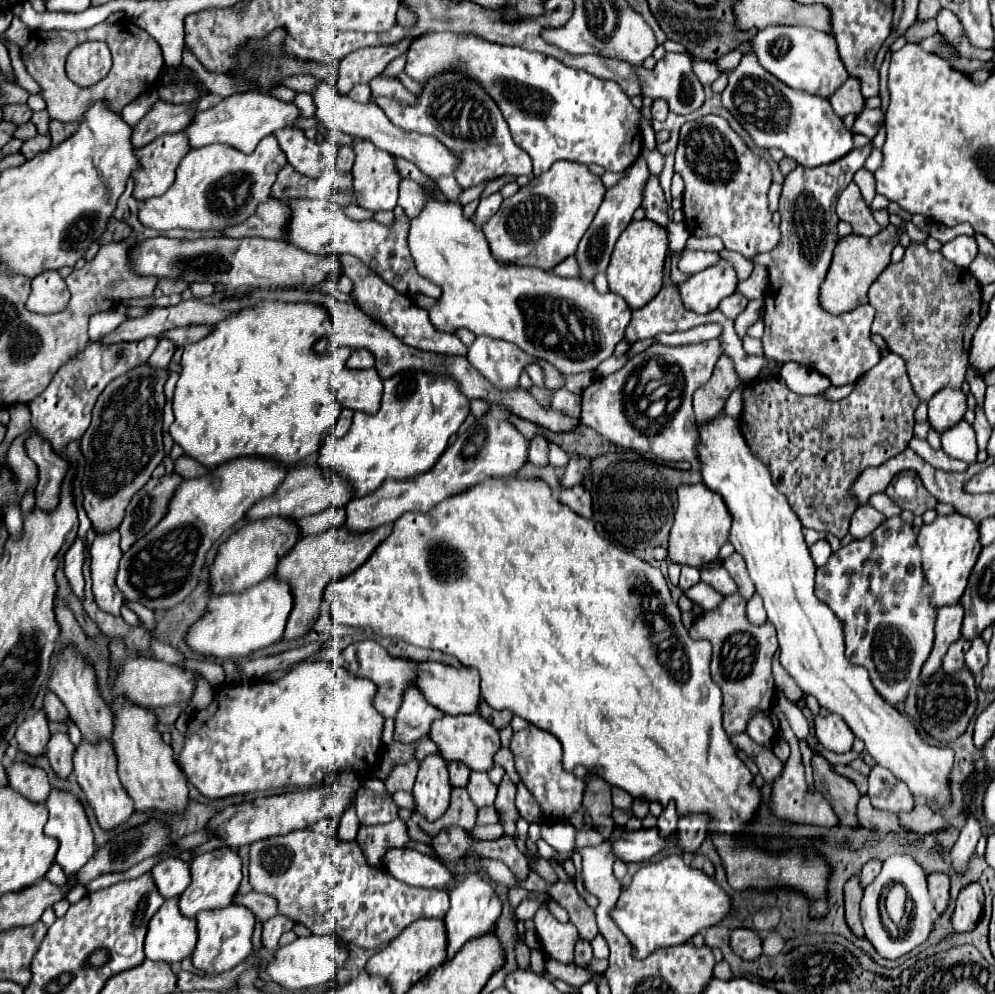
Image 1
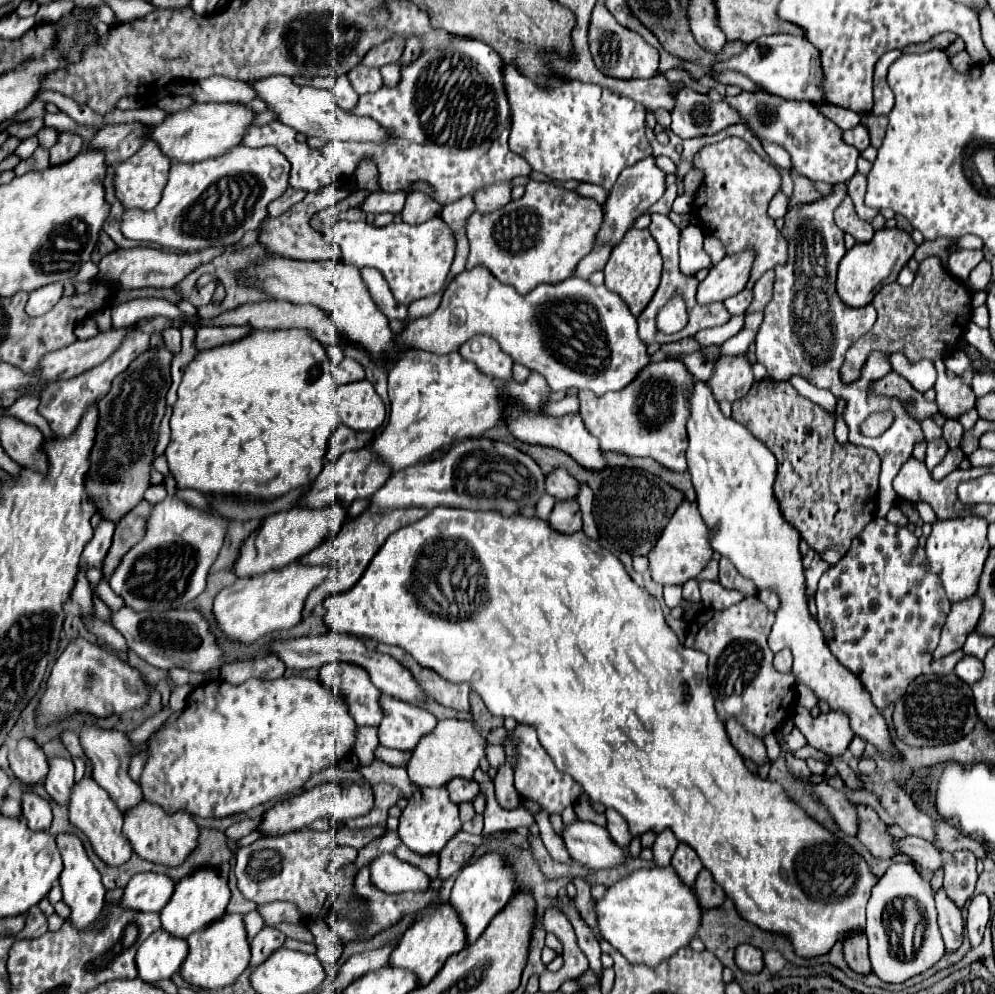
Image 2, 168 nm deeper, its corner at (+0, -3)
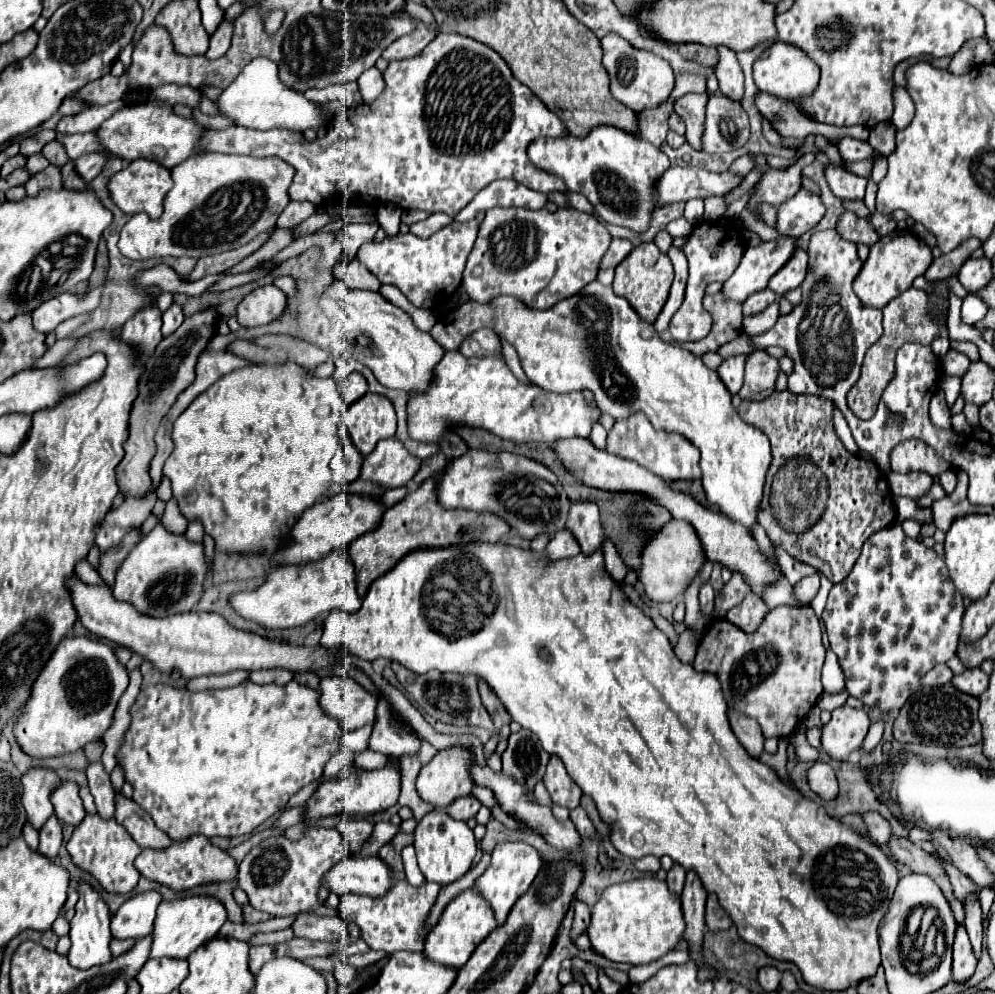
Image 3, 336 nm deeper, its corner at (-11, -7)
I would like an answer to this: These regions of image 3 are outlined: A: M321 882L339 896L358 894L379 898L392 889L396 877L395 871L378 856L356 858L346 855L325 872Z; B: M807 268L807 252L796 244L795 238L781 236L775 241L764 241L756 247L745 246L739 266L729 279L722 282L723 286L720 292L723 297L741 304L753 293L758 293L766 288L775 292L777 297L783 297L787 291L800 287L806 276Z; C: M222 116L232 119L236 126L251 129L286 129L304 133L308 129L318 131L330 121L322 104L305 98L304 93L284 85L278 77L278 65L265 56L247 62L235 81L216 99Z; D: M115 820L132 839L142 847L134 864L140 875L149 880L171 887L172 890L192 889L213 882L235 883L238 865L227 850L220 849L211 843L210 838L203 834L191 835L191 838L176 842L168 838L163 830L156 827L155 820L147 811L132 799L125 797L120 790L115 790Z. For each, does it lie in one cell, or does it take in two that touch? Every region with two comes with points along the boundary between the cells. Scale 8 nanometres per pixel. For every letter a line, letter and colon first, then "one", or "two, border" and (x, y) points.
A: one
B: two, border (796, 244), (793, 252), (784, 264), (768, 280), (768, 287)
C: one
D: two, border (172, 840), (161, 849), (142, 850)

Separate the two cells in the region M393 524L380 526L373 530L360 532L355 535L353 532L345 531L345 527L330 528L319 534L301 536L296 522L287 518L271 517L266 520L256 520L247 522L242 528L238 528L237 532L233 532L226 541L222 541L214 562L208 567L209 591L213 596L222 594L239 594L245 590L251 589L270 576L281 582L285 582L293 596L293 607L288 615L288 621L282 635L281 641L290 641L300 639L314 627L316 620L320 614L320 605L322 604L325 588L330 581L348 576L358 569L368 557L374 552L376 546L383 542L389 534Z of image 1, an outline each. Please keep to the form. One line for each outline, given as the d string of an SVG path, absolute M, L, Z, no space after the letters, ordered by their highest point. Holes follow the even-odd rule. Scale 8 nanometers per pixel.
M271 517L247 522L226 541L222 541L214 562L208 567L209 591L213 596L239 594L251 589L270 576L275 576L277 566L301 537L296 522L287 518Z
M393 524L383 525L373 530L360 532L359 535L345 531L345 527L342 526L340 528L330 528L319 534L301 536L297 540L296 545L281 558L275 573L275 578L281 582L285 582L289 586L290 593L293 596L293 607L290 615L288 615L288 621L286 622L281 641L300 639L312 630L312 627L316 624L316 620L318 620L320 605L322 604L323 595L328 583L335 581L335 579L348 576L348 574L351 574L354 570L362 566L372 552L374 552L376 546L391 534L392 526Z

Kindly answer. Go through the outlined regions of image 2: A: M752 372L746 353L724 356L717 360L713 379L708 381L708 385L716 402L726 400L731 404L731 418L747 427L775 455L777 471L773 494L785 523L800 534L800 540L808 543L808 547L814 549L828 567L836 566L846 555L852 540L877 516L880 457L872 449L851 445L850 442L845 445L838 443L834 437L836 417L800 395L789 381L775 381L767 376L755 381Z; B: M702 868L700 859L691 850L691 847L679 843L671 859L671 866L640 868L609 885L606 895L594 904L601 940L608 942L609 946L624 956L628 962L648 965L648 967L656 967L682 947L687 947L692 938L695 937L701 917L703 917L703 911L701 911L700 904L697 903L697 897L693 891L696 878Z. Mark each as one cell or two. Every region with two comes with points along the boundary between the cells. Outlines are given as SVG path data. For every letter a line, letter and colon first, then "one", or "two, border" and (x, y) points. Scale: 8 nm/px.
A: two, border (755, 381), (743, 396), (734, 400), (731, 404)
B: two, border (671, 865), (677, 876), (692, 888)

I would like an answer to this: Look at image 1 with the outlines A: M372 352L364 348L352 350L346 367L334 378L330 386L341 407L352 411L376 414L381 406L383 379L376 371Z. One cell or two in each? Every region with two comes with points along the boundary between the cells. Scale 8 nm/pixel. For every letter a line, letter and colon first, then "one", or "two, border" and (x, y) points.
A: two, border (347, 367), (361, 368), (374, 367)

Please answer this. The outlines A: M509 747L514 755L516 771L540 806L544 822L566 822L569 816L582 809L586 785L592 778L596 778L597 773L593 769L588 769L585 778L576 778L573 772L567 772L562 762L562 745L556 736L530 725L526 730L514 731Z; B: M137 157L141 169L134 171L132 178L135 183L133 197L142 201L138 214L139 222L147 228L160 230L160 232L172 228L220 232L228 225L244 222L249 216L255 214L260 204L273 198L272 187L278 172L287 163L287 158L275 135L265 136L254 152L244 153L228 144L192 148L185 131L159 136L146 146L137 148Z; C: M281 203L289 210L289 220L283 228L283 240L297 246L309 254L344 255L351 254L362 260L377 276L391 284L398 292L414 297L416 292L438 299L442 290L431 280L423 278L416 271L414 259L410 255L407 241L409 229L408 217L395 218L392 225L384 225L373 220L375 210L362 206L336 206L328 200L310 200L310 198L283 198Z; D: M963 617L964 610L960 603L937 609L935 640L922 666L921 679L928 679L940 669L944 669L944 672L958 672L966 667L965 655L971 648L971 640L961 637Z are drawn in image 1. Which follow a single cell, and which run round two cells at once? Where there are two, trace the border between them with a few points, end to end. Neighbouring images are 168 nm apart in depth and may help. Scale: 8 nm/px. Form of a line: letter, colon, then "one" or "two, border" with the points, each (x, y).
A: one
B: two, border (193, 149), (179, 162), (175, 169), (175, 179), (167, 190), (142, 202)
C: two, border (342, 207), (341, 209), (350, 218), (356, 220), (372, 219)
D: two, border (960, 637), (945, 651), (941, 663), (942, 668)

